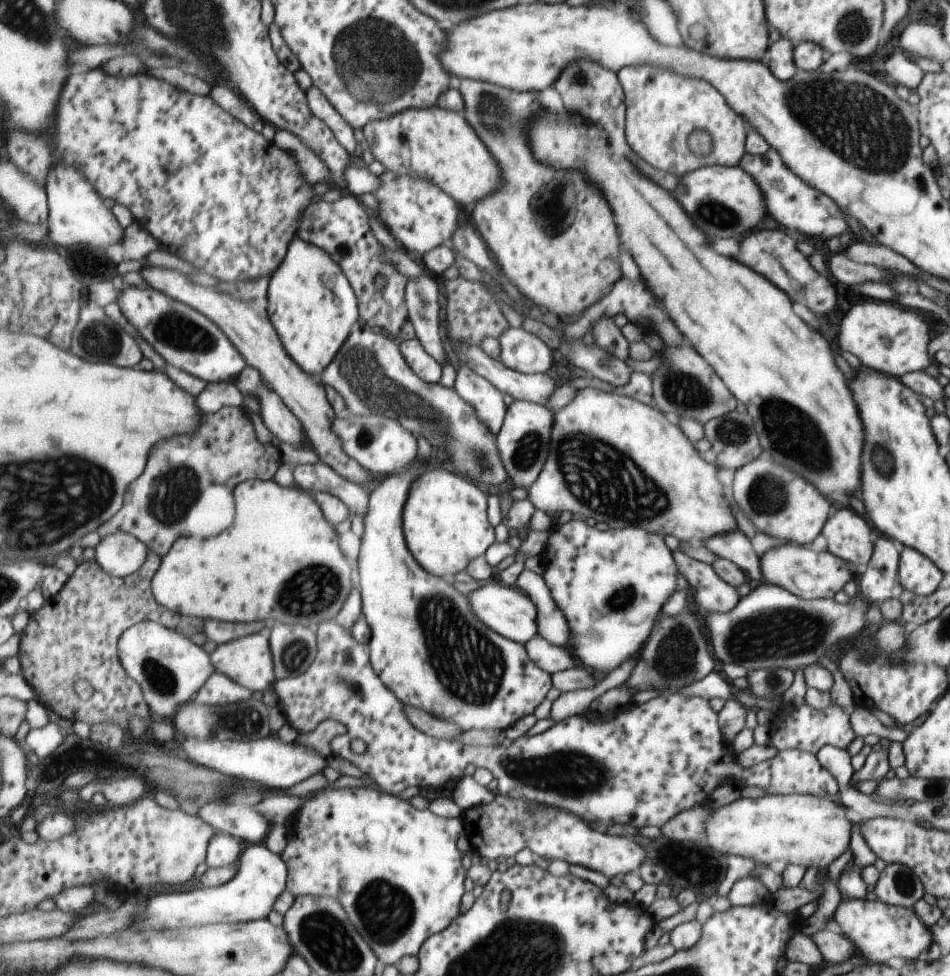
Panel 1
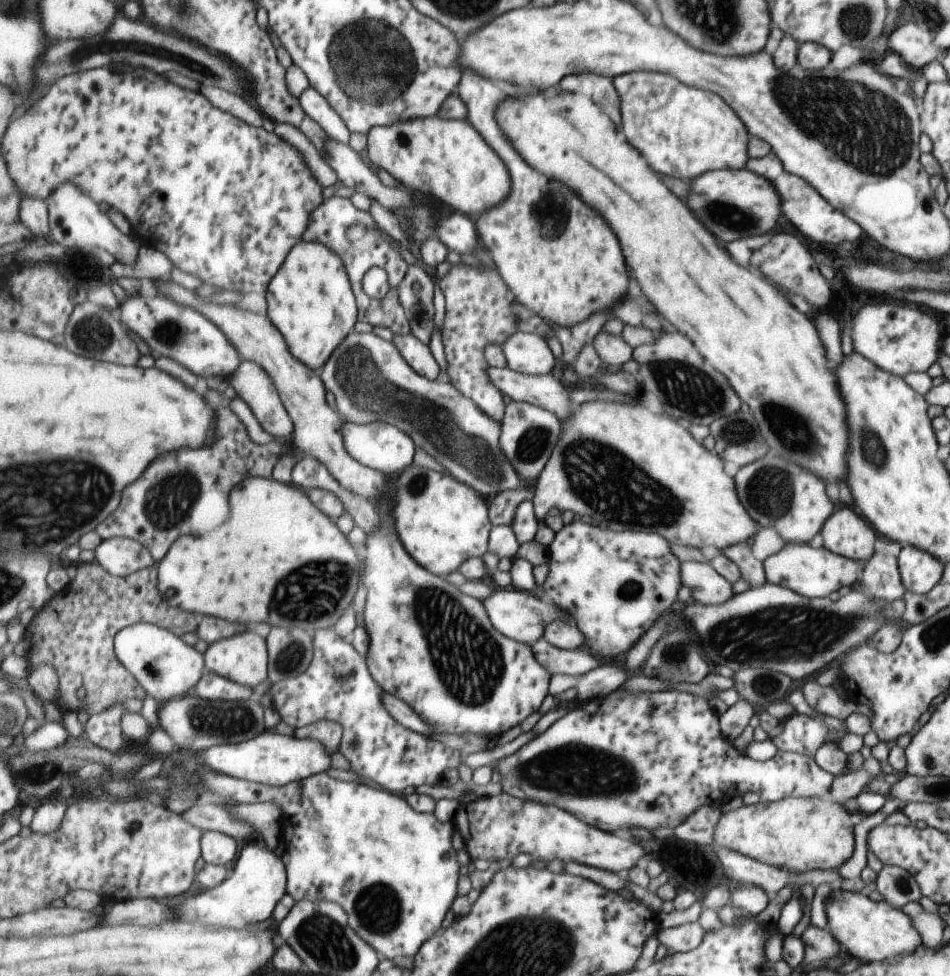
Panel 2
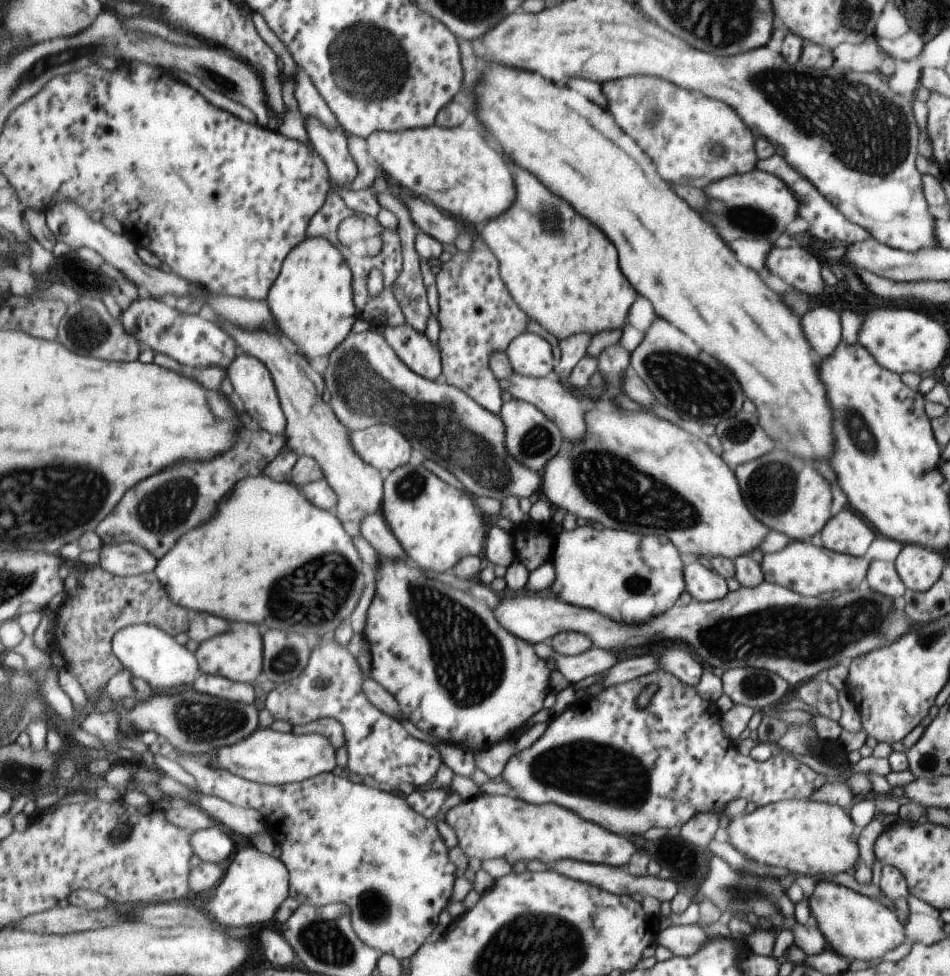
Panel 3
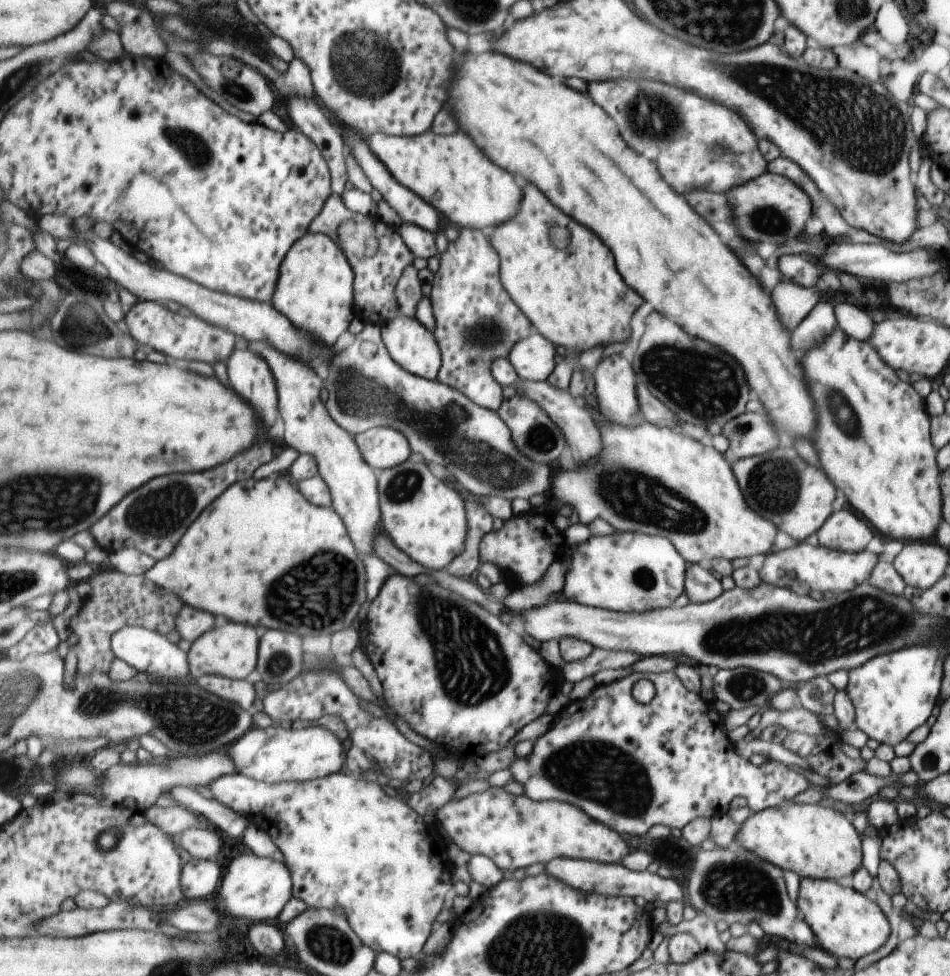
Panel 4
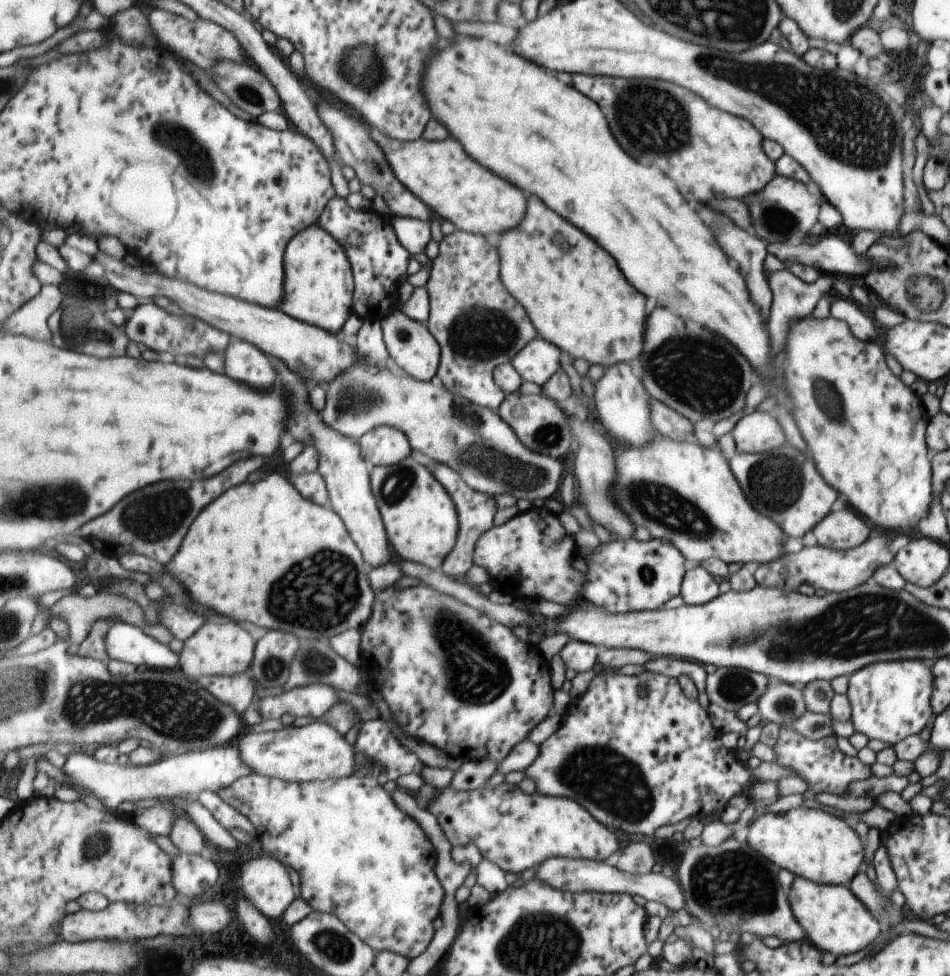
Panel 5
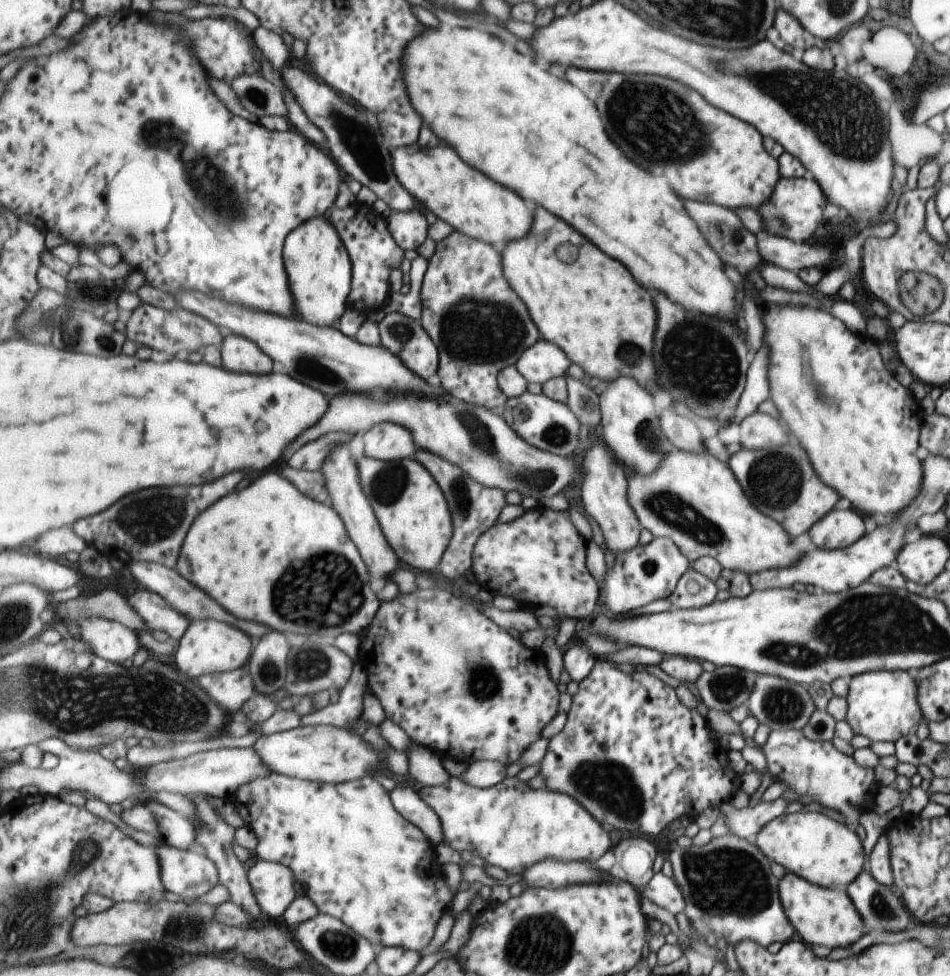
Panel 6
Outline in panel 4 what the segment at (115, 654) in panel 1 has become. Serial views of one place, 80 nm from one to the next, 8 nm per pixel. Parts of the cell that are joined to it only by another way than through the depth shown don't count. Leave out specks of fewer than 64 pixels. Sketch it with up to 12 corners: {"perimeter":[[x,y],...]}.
{"perimeter":[[103,568],[73,616],[82,673],[107,673],[125,625],[177,630],[181,598]]}

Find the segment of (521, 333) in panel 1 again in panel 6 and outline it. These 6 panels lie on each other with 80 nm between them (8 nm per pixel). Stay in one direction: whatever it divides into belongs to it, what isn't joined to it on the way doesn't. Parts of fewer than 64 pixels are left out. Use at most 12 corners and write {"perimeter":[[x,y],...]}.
{"perimeter":[[541,338],[516,367],[529,382],[565,377],[564,349]]}

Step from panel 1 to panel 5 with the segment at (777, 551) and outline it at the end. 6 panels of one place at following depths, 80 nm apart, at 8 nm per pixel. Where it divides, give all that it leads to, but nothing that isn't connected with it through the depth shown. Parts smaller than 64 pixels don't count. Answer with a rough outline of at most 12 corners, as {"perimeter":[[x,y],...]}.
{"perimeter":[[874,532],[847,550],[819,545],[760,564],[757,585],[827,593],[892,564]]}

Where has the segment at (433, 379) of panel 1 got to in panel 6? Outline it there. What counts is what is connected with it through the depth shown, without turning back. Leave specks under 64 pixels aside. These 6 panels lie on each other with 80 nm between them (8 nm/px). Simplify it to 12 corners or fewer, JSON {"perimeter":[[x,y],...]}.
{"perimeter":[[386,313],[382,344],[429,380],[440,352],[421,320]]}

